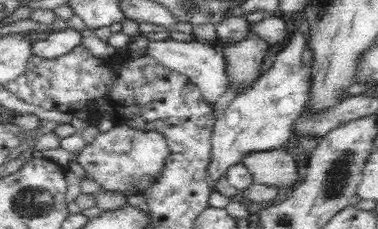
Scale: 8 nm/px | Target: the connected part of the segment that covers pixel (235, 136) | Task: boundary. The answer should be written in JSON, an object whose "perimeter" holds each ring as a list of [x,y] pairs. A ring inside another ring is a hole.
{"perimeter":[[[297,28],[290,35],[289,43],[274,56],[273,67],[237,93],[218,117],[211,135],[212,148],[206,167],[206,180],[211,192],[216,191],[215,185],[227,175],[230,167],[243,164],[243,159],[249,155],[262,155],[264,151],[281,148],[292,138],[291,124],[309,100],[307,74],[310,70],[301,62],[301,55],[307,48],[303,33]]]}

